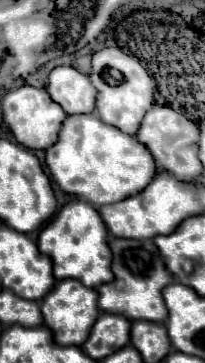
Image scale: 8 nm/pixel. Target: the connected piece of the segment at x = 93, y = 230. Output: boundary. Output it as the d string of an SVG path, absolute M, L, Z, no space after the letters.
M70 201L66 203L56 217L50 221L48 227L40 231L38 237L38 249L40 253L48 255L54 265L54 277L56 279L78 279L86 287L98 287L102 283L108 283L114 279L110 271L110 249L106 243L106 227L100 219L94 205L86 201Z

